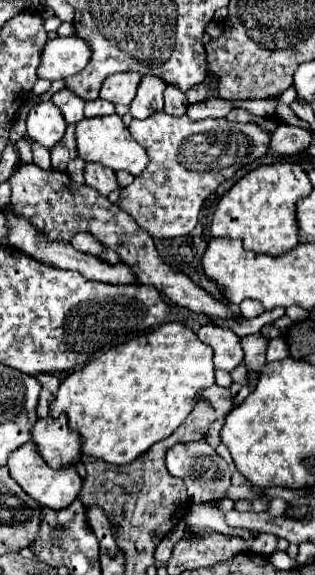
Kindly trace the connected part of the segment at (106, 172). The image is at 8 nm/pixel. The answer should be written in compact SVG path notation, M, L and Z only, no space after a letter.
M86 163L84 167L84 179L86 185L100 191L102 195L108 195L110 191L114 191L116 185L116 175L112 169L106 169L104 165L94 165L94 163Z

